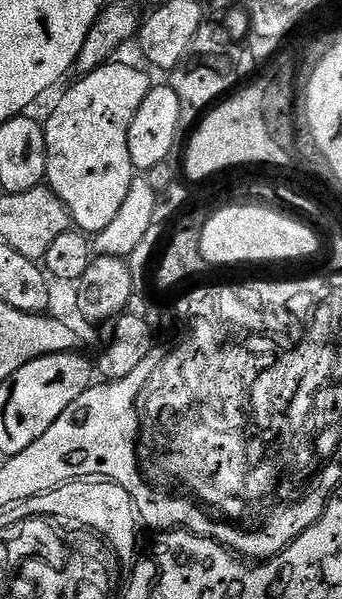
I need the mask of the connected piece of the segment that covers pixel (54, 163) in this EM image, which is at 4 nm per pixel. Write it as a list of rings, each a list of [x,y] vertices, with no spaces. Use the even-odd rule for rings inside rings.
[[[110,60],[104,66],[92,70],[90,74],[80,75],[76,79],[78,82],[58,100],[57,107],[49,114],[49,119],[44,119],[43,122],[47,152],[45,182],[69,209],[72,225],[89,236],[103,232],[103,228],[107,228],[107,224],[115,220],[123,200],[127,200],[127,192],[135,177],[131,152],[127,148],[127,136],[131,120],[135,120],[135,112],[139,112],[139,104],[143,104],[151,88],[151,81],[149,82],[143,71],[117,61]]]

